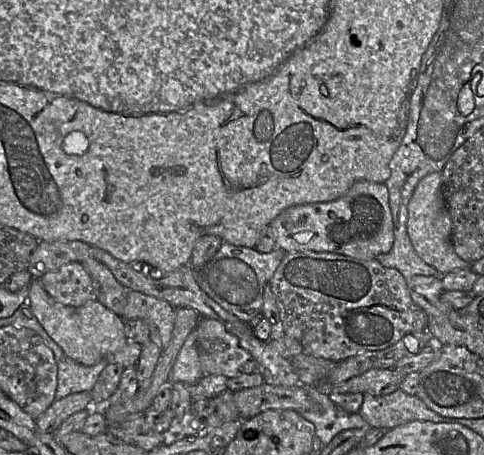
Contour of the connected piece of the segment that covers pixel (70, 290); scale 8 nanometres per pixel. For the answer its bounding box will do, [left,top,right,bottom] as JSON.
[39,261,96,307]

